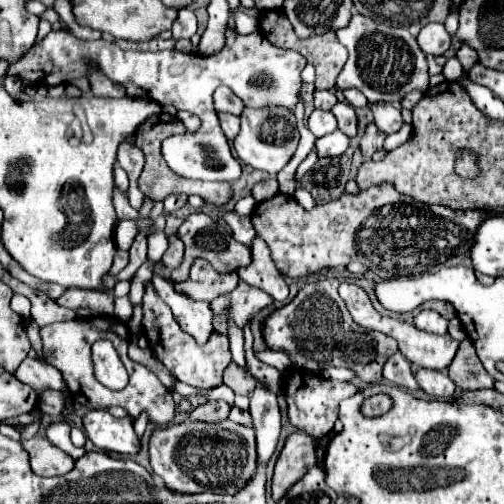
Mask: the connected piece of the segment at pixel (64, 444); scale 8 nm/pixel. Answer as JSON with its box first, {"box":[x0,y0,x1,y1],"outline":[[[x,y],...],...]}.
{"box":[45,421,85,459],"outline":[[[59,421],[59,423],[51,423],[47,429],[45,429],[45,437],[49,439],[49,443],[53,443],[55,447],[63,449],[67,455],[71,455],[73,459],[79,459],[85,449],[83,447],[75,447],[69,439],[69,431],[71,431],[71,425],[67,421]]]}

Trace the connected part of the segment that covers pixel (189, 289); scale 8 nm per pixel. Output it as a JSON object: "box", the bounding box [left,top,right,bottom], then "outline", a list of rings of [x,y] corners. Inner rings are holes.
{"box":[153,259,239,301],"outline":[[[195,259],[193,263],[195,265],[191,265],[191,277],[181,283],[169,277],[163,263],[153,265],[153,275],[159,273],[161,277],[167,277],[179,293],[185,293],[189,299],[193,297],[195,301],[213,301],[215,297],[227,293],[229,289],[233,289],[239,283],[239,277],[235,273],[225,273],[223,277],[219,277],[205,259]]]}

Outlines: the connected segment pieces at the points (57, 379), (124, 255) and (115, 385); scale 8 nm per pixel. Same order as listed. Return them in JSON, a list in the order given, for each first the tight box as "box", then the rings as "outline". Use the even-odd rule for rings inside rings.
[{"box":[13,357,67,393],"outline":[[[27,357],[25,361],[21,361],[21,365],[15,369],[13,375],[21,383],[27,383],[33,389],[39,389],[39,393],[43,389],[59,389],[59,391],[67,389],[61,373],[55,367],[47,365],[45,361],[39,361],[39,359]]]},{"box":[109,250,129,276],"outline":[[[118,250],[115,255],[113,265],[109,271],[109,274],[112,276],[117,275],[120,271],[122,271],[122,269],[126,267],[128,262],[129,262],[128,251]]]},{"box":[91,339,127,389],"outline":[[[107,339],[97,340],[91,348],[95,379],[109,389],[123,389],[127,385],[127,371]]]}]

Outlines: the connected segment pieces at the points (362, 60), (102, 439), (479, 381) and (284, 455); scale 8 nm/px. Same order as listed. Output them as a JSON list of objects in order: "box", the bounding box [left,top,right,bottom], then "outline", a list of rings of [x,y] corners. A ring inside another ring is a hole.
[{"box":[337,13,429,103],"outline":[[[355,13],[347,27],[337,29],[341,45],[347,47],[349,59],[337,77],[339,89],[355,87],[371,103],[397,103],[409,91],[429,89],[429,71],[425,53],[419,49],[415,37],[405,27],[391,27],[375,23],[365,15]]]},{"box":[83,411,141,455],"outline":[[[91,411],[83,417],[83,427],[93,445],[101,451],[113,451],[119,455],[137,455],[141,441],[133,431],[133,419],[117,419],[109,411]]]},{"box":[447,339,495,389],"outline":[[[469,339],[459,343],[459,351],[455,355],[455,361],[447,369],[451,381],[459,389],[493,389],[495,381],[493,377],[483,369],[475,347]]]},{"box":[271,431,317,501],"outline":[[[303,431],[291,433],[275,465],[275,475],[273,475],[273,485],[271,485],[273,499],[279,501],[279,497],[283,497],[283,493],[295,481],[299,481],[303,473],[307,473],[307,469],[315,463],[317,463],[315,441],[311,441],[311,437]]]}]

